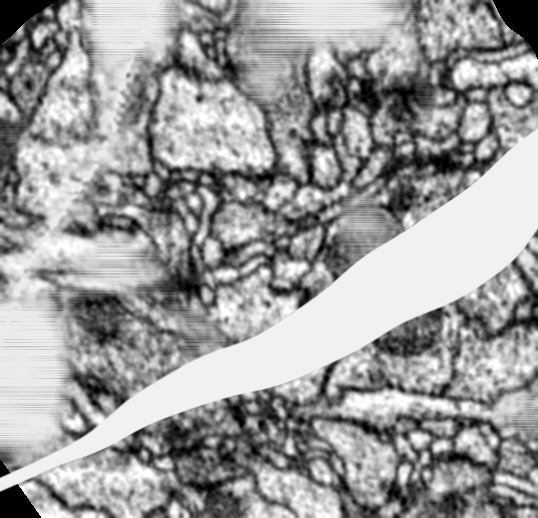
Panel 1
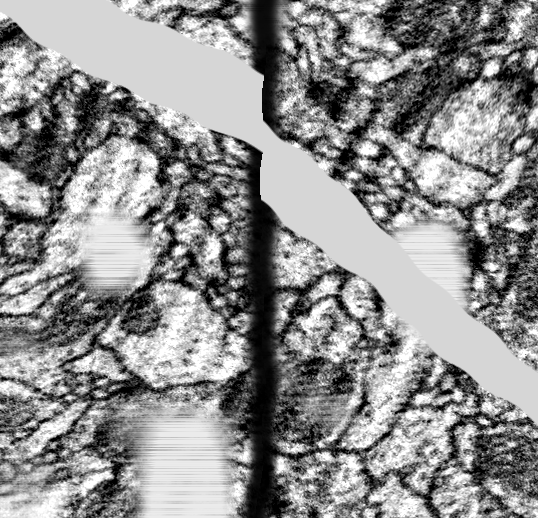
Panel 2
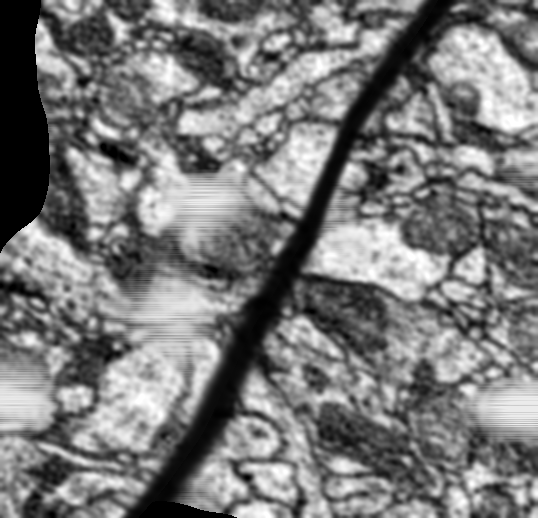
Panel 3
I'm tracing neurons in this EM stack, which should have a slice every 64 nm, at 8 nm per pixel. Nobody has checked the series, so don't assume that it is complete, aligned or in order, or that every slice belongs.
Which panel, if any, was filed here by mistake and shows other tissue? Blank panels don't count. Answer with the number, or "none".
none

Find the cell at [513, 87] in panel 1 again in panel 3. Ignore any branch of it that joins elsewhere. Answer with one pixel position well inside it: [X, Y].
[272, 480]

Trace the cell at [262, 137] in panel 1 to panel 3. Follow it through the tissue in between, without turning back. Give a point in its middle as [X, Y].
[407, 252]

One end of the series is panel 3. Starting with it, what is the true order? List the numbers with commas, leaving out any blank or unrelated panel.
3, 2, 1

